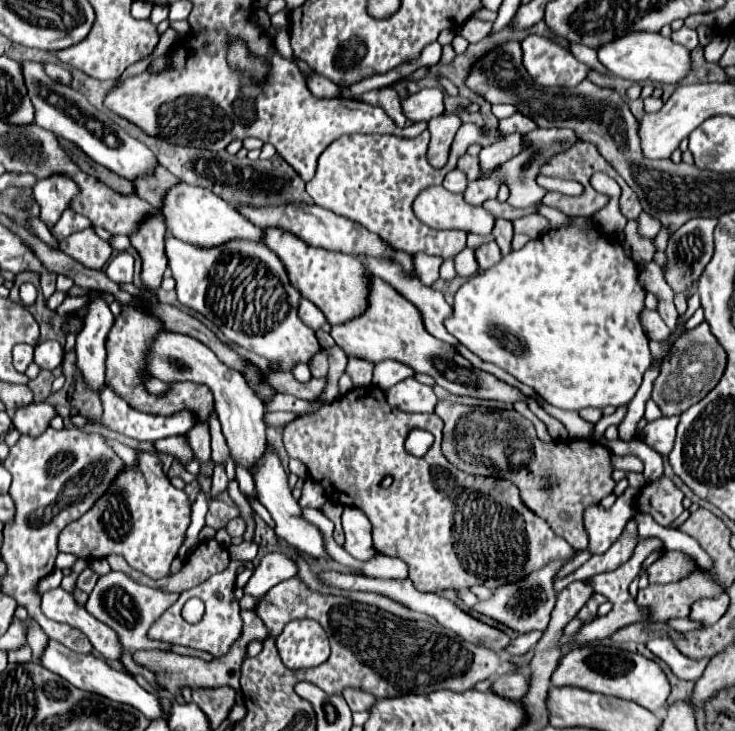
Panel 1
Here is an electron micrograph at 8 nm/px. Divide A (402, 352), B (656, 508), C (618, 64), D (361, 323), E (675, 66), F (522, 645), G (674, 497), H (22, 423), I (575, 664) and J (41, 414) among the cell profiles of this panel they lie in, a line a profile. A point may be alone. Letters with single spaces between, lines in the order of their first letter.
A D
B G
C E
F
H J
I

